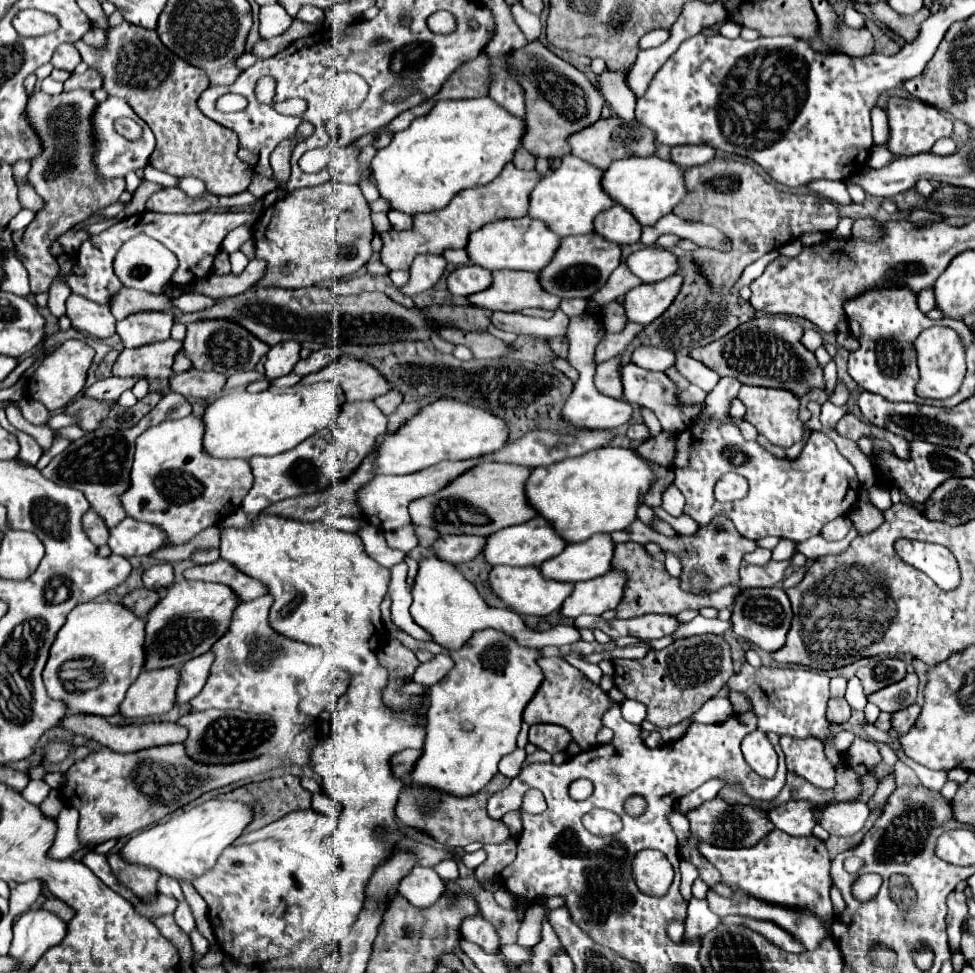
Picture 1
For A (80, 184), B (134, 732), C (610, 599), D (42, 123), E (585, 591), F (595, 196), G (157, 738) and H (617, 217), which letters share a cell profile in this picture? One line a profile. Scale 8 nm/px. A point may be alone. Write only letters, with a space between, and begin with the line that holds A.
A D
B G
C E
F
H

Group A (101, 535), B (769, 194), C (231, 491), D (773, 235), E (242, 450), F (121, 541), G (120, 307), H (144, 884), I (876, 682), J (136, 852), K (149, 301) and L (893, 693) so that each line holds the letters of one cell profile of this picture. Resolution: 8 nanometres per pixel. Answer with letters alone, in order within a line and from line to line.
A
B D
C
E
F
G K
H
I
J
L

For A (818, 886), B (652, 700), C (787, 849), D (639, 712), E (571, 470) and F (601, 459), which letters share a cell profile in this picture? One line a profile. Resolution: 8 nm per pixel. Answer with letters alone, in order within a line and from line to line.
A C
B
D
E F

